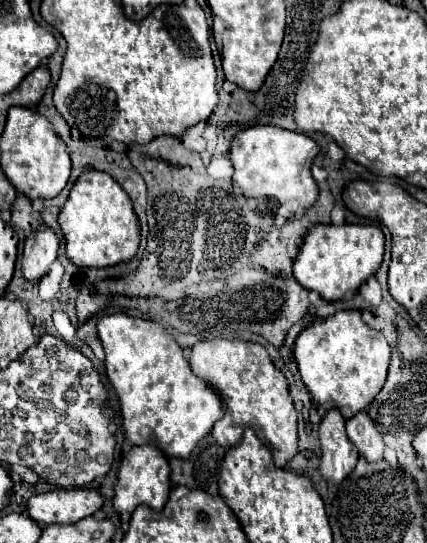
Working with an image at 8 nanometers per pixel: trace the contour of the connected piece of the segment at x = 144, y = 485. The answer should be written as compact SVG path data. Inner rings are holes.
M145 444L145 446L133 446L121 460L119 466L119 480L115 486L115 510L119 514L131 514L137 506L147 504L153 510L161 510L169 498L171 492L171 480L169 480L169 462L165 456L161 456L161 452L157 452L157 448L153 448L153 444Z

